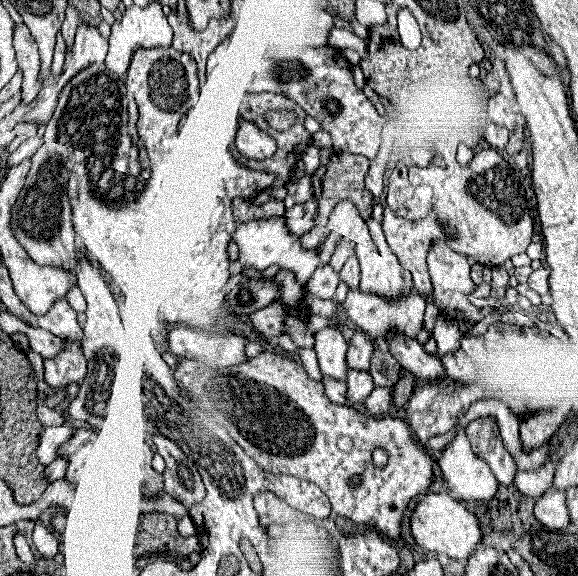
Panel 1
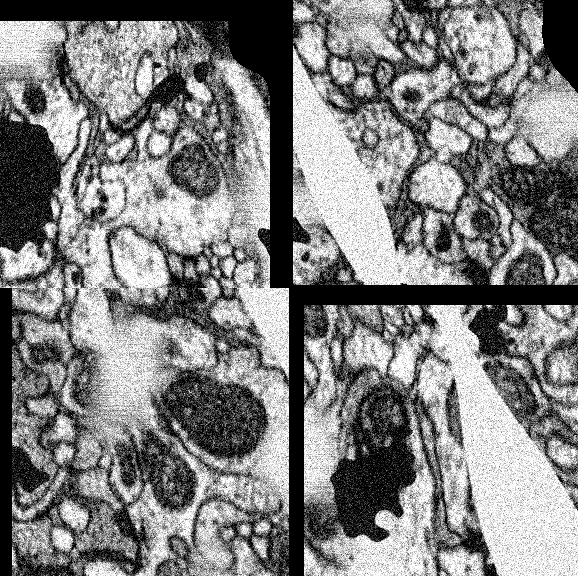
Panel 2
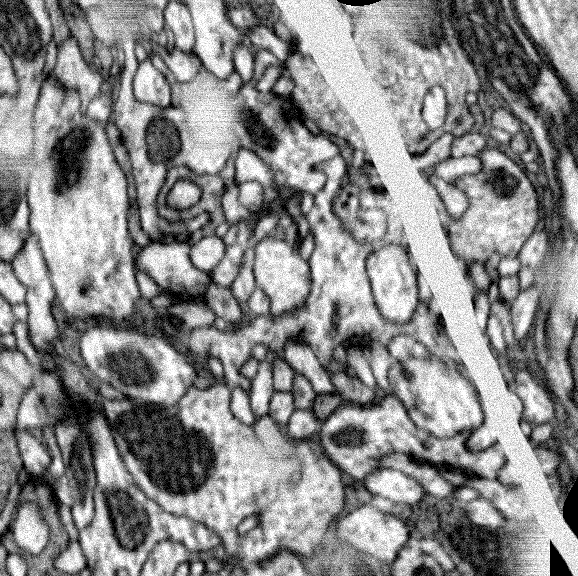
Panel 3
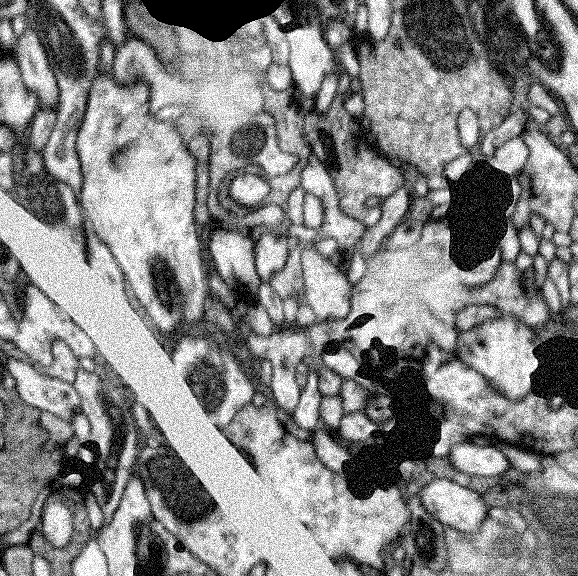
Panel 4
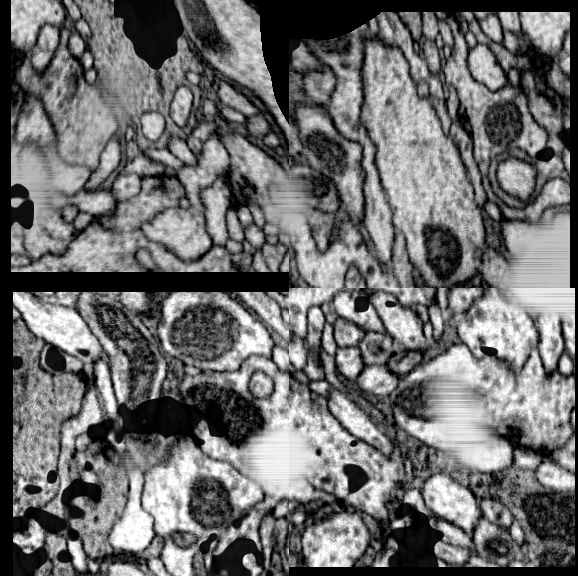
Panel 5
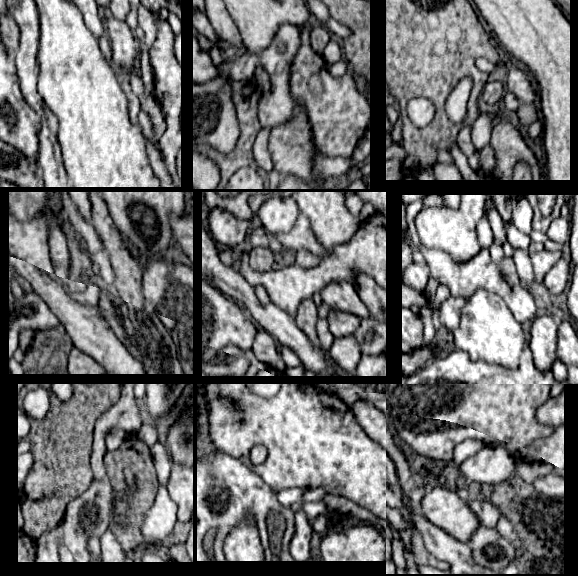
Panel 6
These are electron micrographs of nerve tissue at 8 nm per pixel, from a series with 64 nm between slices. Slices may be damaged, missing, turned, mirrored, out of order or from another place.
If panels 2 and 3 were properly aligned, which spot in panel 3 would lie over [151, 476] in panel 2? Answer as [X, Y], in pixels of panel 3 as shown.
[104, 508]

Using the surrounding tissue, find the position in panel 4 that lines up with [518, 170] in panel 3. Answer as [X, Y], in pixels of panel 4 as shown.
[554, 153]

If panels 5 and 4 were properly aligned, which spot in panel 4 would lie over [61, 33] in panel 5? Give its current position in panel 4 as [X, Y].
[342, 91]

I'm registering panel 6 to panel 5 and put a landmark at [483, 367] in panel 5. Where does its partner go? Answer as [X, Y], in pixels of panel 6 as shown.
[474, 376]

